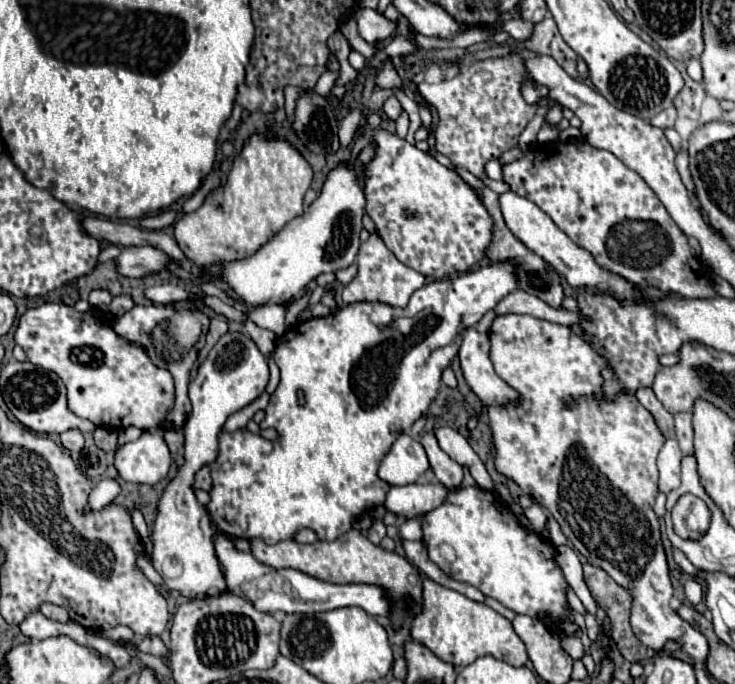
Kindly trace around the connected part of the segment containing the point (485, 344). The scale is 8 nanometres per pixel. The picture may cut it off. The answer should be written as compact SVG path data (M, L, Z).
M466 328L462 332L458 356L466 384L482 400L484 406L516 404L520 400L520 394L494 372L488 352L490 352L488 334L476 332L476 328Z

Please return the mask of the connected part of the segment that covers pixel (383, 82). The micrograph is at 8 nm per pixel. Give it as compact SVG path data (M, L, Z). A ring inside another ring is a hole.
M390 58L382 62L382 68L380 68L378 76L376 76L376 84L380 88L400 88L402 80L400 80L400 76L398 76L398 72L396 72L396 68L394 68Z

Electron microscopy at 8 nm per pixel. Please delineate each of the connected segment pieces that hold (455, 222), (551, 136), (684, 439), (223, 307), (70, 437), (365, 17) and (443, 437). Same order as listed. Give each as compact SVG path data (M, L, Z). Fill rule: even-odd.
M380 130L372 142L378 150L376 158L366 166L366 212L396 258L436 280L464 274L478 264L486 256L494 226L480 196L458 172L442 166L434 156L396 134Z
M544 124L537 134L537 141L542 144L542 142L556 142L556 140L558 140L558 130L552 128L550 124Z
M680 412L674 416L676 420L676 440L680 442L682 454L692 456L694 454L694 430L692 430L692 416L688 412Z
M204 296L202 302L204 302L208 308L212 308L216 314L220 314L220 316L224 316L224 318L228 318L228 320L234 320L234 322L238 322L238 324L246 324L246 314L240 312L238 308L222 302L218 296Z
M68 430L60 434L60 440L62 440L62 446L70 452L80 452L84 446L84 436L80 430Z
M362 8L356 14L356 22L358 22L358 34L370 44L378 44L378 42L390 38L396 30L396 22L386 20L382 14L378 14L370 8Z
M448 426L444 428L438 428L434 430L438 442L440 442L440 448L452 458L456 460L458 464L470 468L472 472L472 478L476 480L476 484L484 490L490 490L494 492L494 480L488 476L482 460L478 458L478 454L472 450L472 446L468 444L468 440L458 432L458 430L452 430Z

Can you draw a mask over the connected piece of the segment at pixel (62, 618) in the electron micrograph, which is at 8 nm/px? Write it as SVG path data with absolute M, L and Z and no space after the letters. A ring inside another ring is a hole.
M42 604L40 606L40 612L50 618L50 620L56 620L56 622L68 622L68 612L62 608L62 606L56 606L56 604Z

